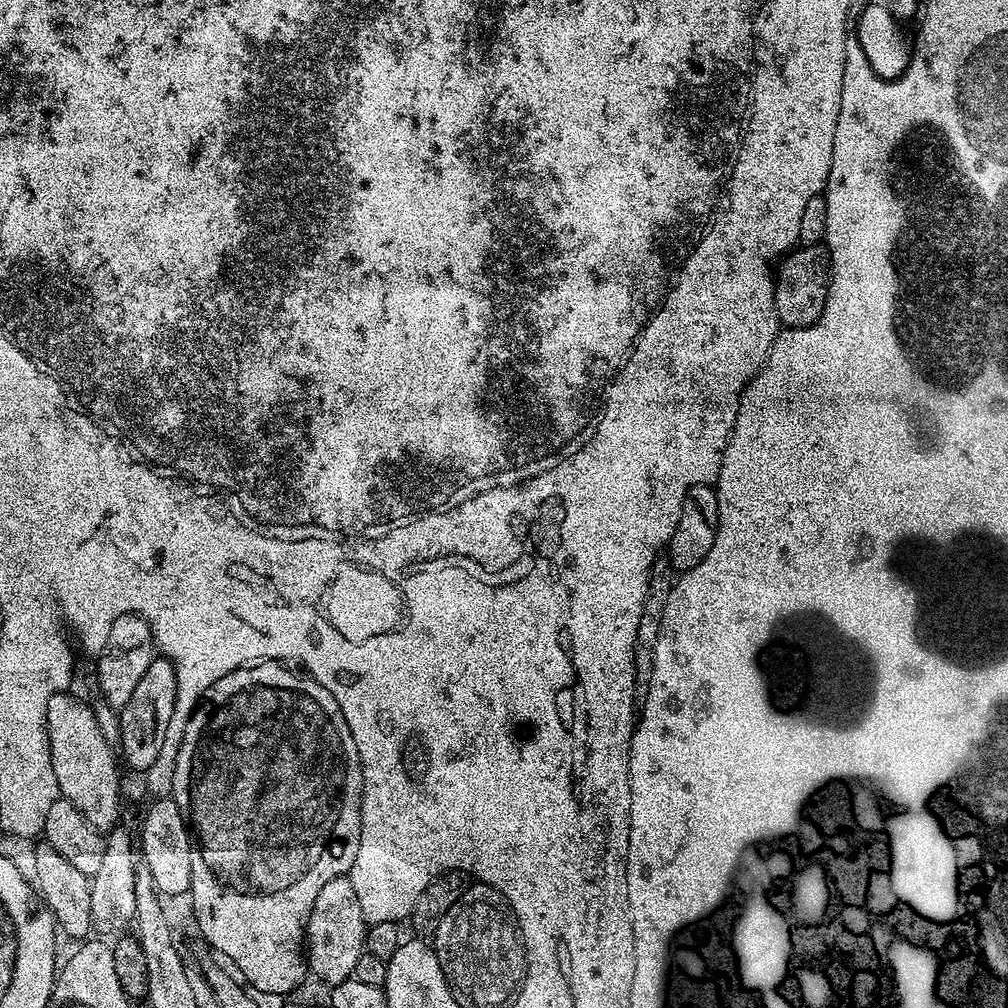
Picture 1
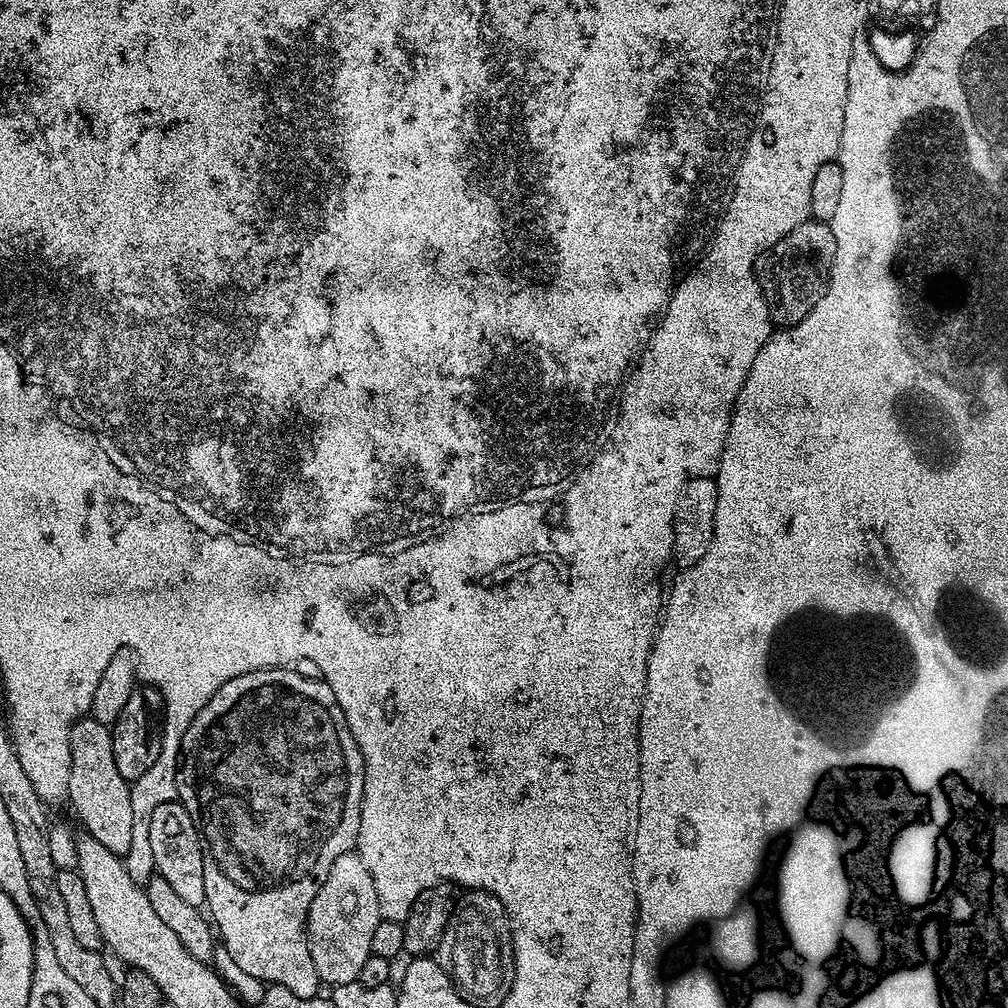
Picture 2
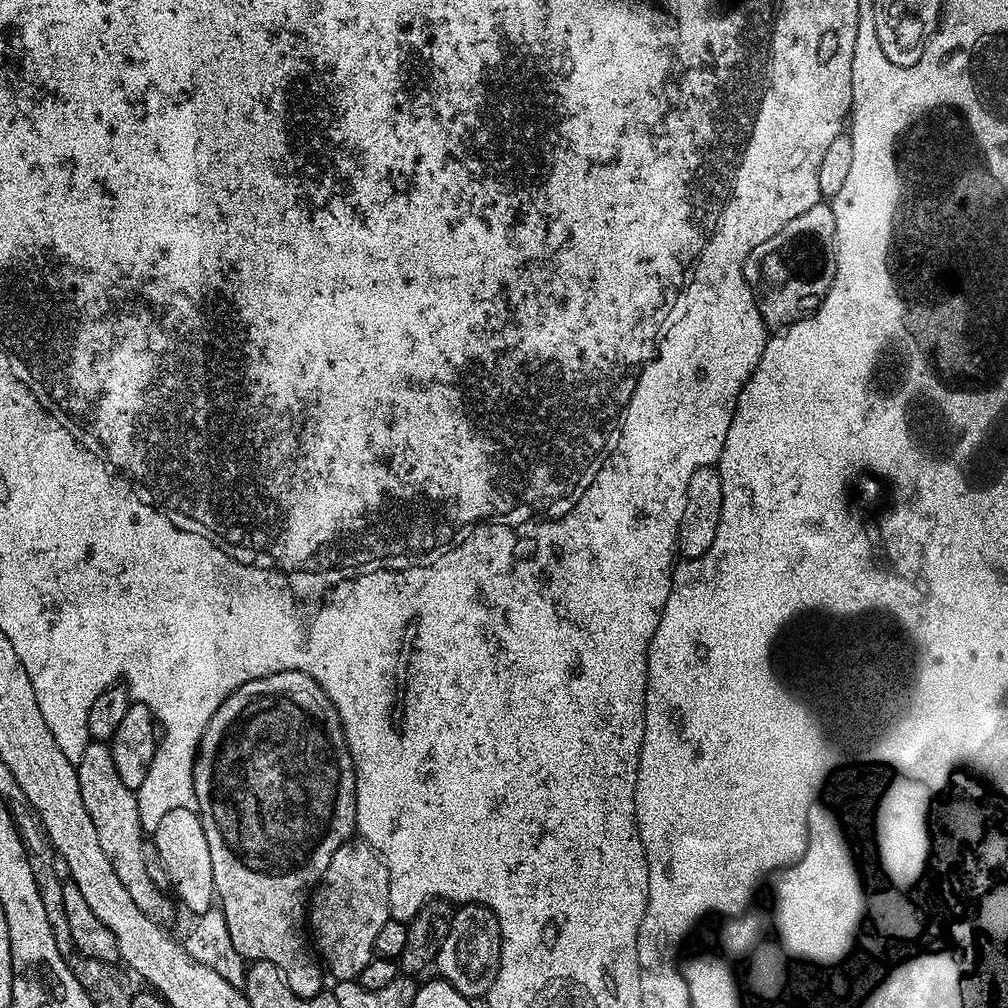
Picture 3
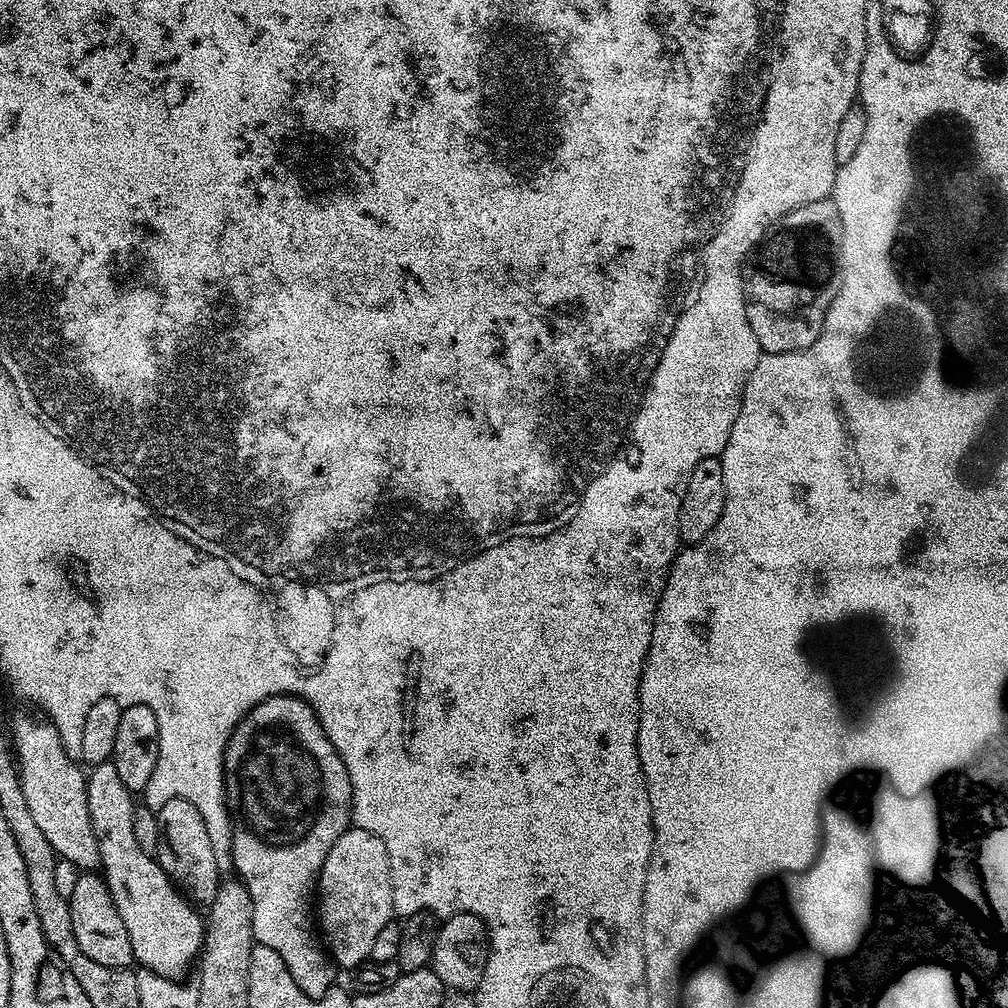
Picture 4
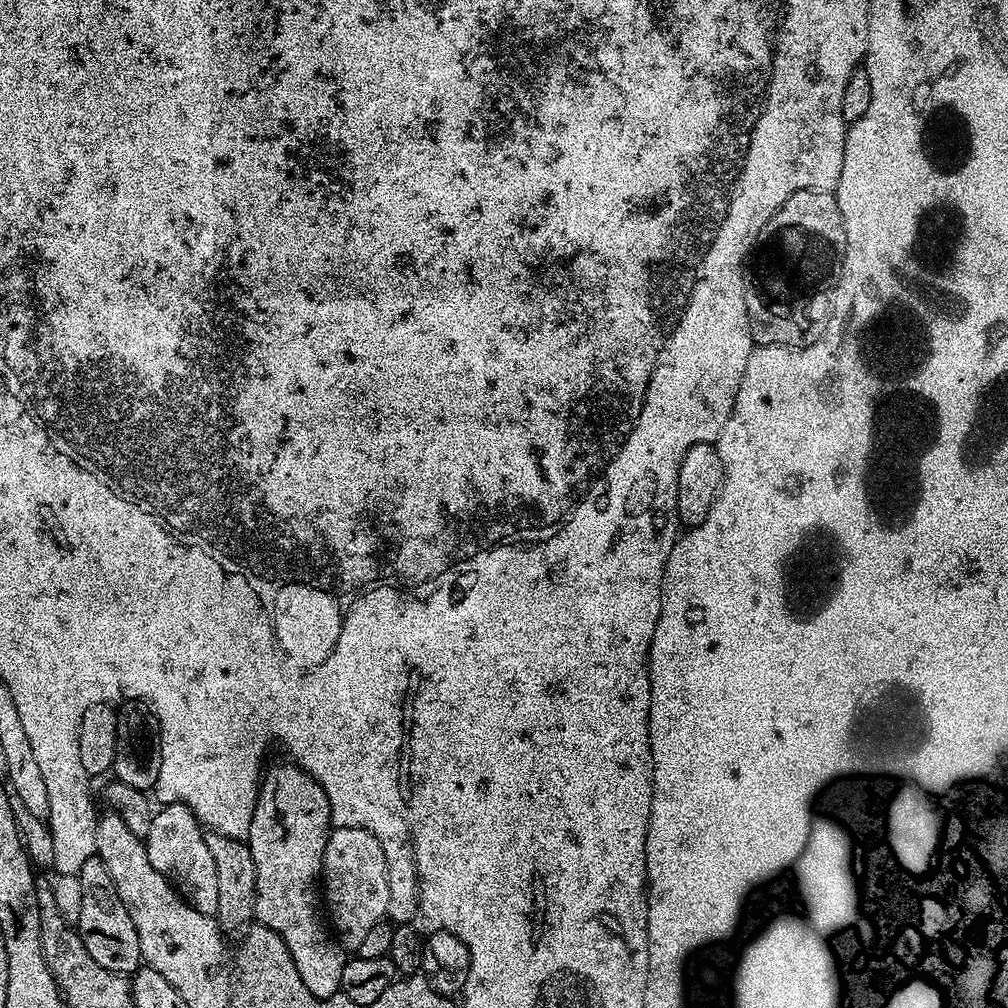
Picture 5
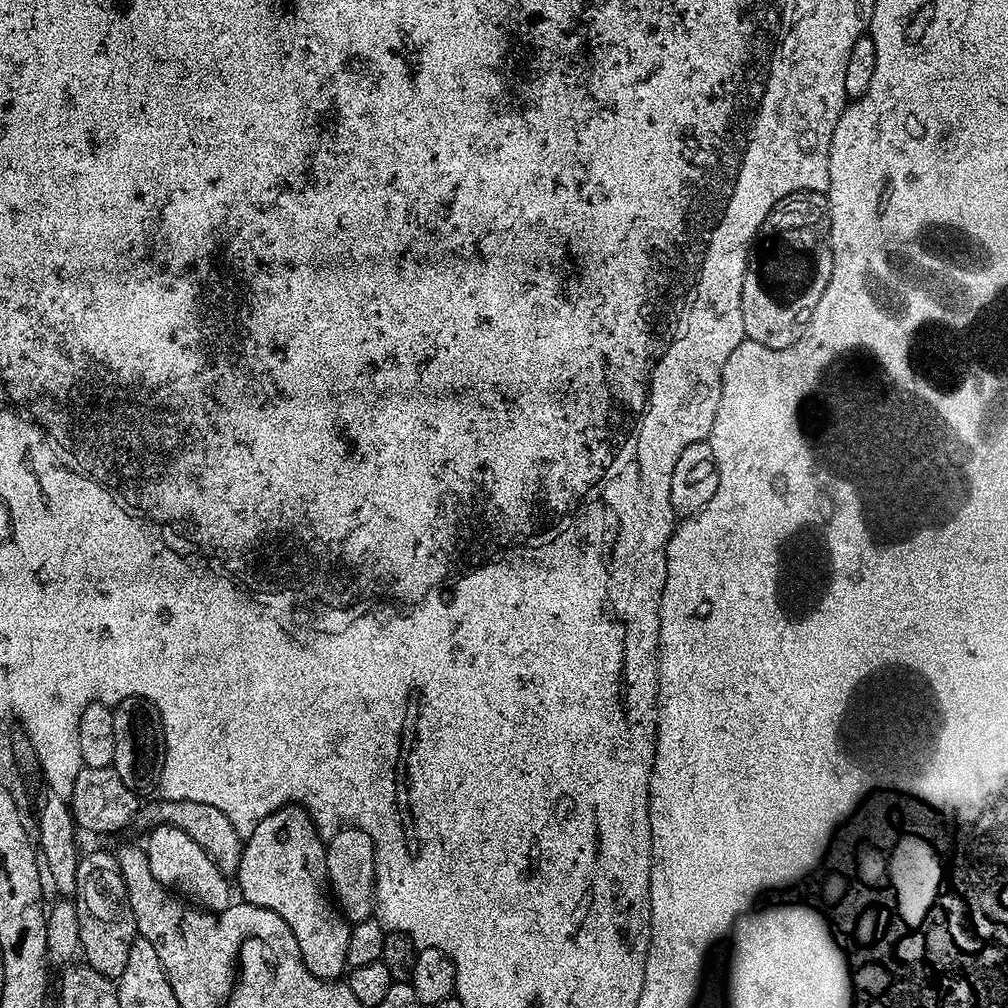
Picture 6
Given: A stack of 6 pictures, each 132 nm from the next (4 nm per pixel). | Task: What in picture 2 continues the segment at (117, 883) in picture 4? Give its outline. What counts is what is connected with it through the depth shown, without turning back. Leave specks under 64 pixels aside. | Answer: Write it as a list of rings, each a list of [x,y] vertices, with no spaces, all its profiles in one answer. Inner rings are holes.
[[[81,718],[73,724],[70,730],[70,758],[68,759],[68,794],[67,803],[72,803],[72,808],[76,811],[76,816],[80,819],[80,824],[85,833],[94,838],[98,838],[98,842],[102,842],[102,846],[106,846],[106,850],[113,852],[115,856],[123,857],[130,848],[130,829],[136,819],[132,810],[132,789],[129,781],[122,778],[122,774],[118,774],[118,766],[114,762],[114,742],[112,741],[111,727],[102,722],[91,718]]]

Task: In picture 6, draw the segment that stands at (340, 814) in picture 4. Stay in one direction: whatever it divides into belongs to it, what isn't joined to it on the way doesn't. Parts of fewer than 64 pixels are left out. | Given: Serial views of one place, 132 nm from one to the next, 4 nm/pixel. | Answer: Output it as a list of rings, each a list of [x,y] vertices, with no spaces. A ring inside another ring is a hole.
[[[288,804],[274,810],[244,840],[244,853],[234,877],[240,883],[243,903],[274,910],[298,938],[298,950],[306,970],[314,978],[340,980],[345,975],[346,942],[350,924],[336,907],[328,887],[326,842],[318,834],[306,809]]]

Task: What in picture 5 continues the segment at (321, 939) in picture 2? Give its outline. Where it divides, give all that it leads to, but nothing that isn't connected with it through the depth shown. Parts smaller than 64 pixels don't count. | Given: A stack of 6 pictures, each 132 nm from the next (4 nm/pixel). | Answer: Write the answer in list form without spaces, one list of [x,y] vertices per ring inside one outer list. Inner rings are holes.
[[[333,828],[326,842],[322,900],[330,927],[346,950],[359,950],[366,933],[388,916],[390,882],[386,854],[374,834],[364,828]]]

